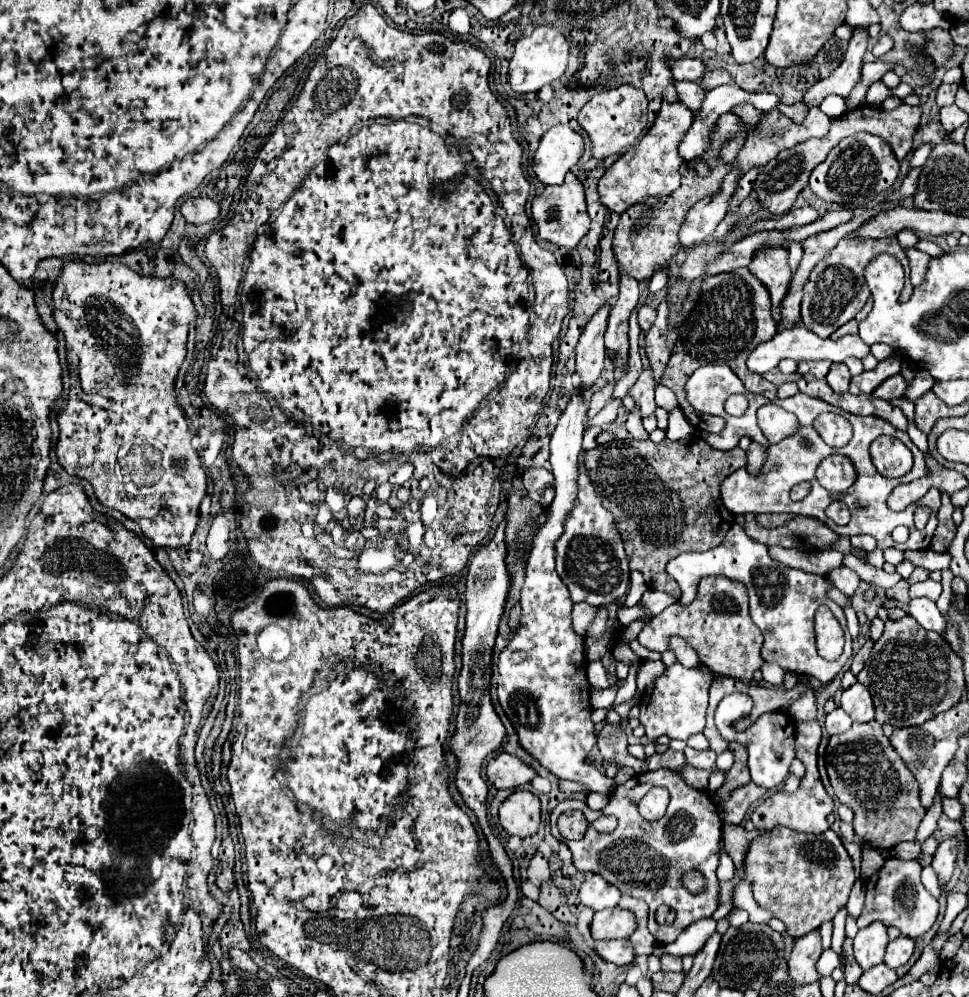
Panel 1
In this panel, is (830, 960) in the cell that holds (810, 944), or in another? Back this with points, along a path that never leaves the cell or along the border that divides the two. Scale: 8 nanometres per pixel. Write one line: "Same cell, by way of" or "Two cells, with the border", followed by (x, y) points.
Two cells, with the border (820, 977), (818, 970), (816, 969), (816, 965), (818, 959), (820, 958), (820, 955), (823, 953), (823, 950)

